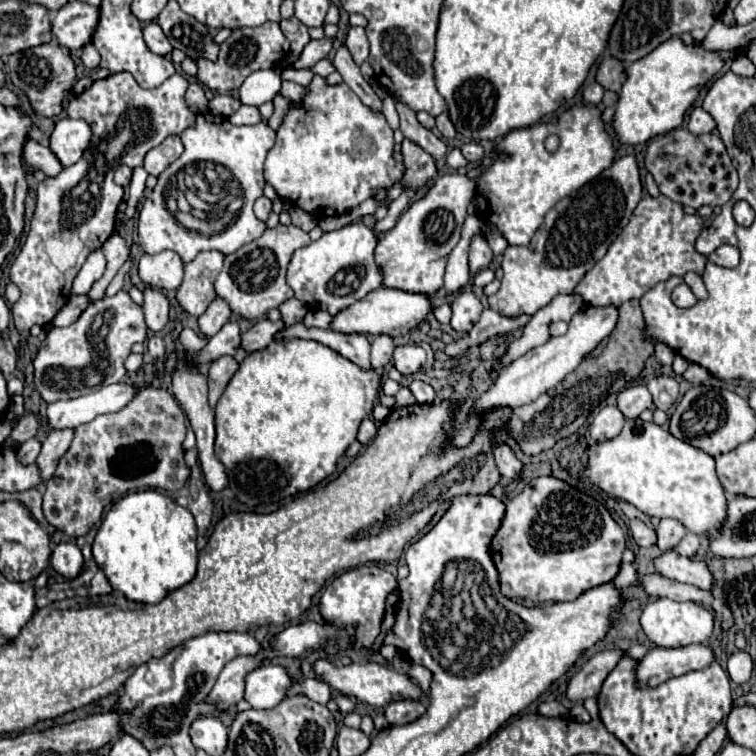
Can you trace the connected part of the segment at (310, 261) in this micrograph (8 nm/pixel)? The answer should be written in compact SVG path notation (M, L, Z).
M350 223L342 229L324 233L318 241L312 241L310 245L292 253L286 283L292 287L294 297L310 309L322 309L336 315L380 287L382 275L374 263L376 241L374 231L364 223Z

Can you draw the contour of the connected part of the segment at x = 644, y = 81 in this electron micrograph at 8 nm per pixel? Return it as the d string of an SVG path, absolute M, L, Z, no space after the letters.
M672 37L670 41L664 41L654 49L654 53L648 53L646 57L634 61L634 65L626 67L626 81L622 83L622 89L618 93L616 111L612 117L612 127L620 143L624 145L638 145L654 139L656 135L666 135L668 131L676 129L684 121L684 113L692 103L696 101L700 89L720 71L724 65L724 59L734 59L738 51L706 51L700 43L684 45L680 37Z

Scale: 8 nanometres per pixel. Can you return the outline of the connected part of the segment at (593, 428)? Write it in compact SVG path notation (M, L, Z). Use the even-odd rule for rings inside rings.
M604 407L594 417L590 425L590 435L594 441L602 443L616 437L622 431L622 425L624 425L624 415L618 411L618 407Z

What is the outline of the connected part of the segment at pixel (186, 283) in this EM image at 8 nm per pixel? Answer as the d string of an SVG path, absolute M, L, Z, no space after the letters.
M206 251L198 253L194 261L184 265L184 281L176 289L176 299L186 313L200 317L206 307L216 299L214 279L222 269L222 261L222 253Z

